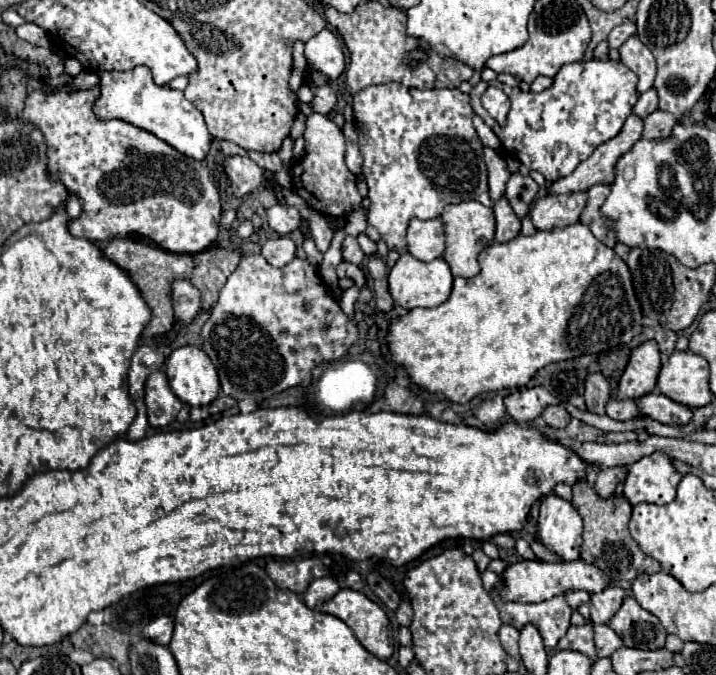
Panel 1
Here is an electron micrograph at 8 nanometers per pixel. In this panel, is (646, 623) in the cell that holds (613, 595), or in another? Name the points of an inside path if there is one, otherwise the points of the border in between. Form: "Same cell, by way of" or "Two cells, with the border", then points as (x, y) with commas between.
Two cells, with the border (608, 623), (612, 619), (612, 616), (614, 616), (614, 614), (618, 612), (620, 606), (622, 606), (624, 598), (627, 597), (629, 593)

